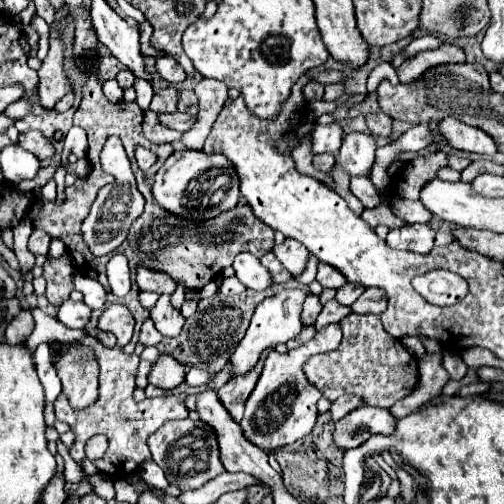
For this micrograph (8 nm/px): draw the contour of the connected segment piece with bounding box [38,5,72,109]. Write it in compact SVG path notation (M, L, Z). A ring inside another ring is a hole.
M62 5L56 11L56 21L50 31L50 51L38 69L40 85L38 85L38 101L42 107L52 109L66 93L72 91L70 79L64 75L64 41L62 31L56 29L56 23L62 23L68 17L68 5Z

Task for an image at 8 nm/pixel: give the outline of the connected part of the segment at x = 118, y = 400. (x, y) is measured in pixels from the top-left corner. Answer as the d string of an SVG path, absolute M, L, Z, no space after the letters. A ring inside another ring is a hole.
M82 337L80 343L94 347L98 363L100 363L100 399L92 405L86 407L82 411L74 411L68 403L68 399L64 395L60 395L54 401L54 411L56 411L56 419L58 421L66 421L72 431L76 433L76 441L70 449L70 455L74 461L82 461L84 459L84 443L86 439L90 439L96 433L104 433L110 441L108 451L104 453L102 459L94 461L94 465L98 467L100 473L106 473L108 477L116 479L116 477L128 477L134 471L140 469L140 465L144 461L148 461L150 449L148 449L148 437L160 429L166 421L170 419L184 419L188 417L188 407L184 405L186 395L172 395L172 397L154 397L154 399L144 399L144 401L134 401L132 391L134 391L134 375L136 375L136 367L138 367L138 355L136 353L126 353L122 345L114 345L114 347L106 347L98 337Z

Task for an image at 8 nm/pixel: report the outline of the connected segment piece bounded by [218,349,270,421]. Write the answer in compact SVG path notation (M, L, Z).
M264 349L264 353L260 355L260 361L256 363L256 369L252 369L252 373L244 373L240 377L232 377L224 387L218 389L218 397L222 401L222 405L228 409L228 413L232 415L234 421L240 421L242 415L244 415L244 401L250 397L258 377L260 377L260 371L262 371L262 365L266 361L266 355L270 353L270 349Z

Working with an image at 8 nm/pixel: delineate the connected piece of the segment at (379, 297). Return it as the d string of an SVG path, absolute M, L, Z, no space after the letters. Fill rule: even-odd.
M366 289L356 303L352 303L354 313L374 313L380 315L386 309L388 301L384 301L384 293L380 289Z

